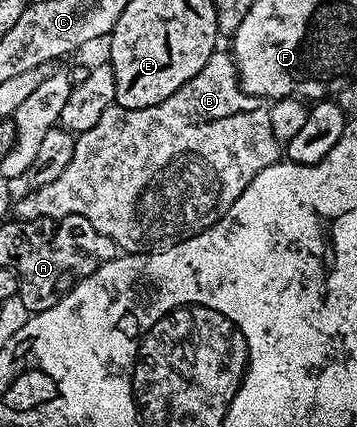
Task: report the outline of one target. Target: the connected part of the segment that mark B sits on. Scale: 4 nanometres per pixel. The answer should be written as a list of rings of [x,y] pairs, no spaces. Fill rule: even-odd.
[[[221,48],[214,50],[211,60],[207,60],[207,64],[203,64],[203,68],[199,68],[199,72],[195,72],[195,76],[191,76],[191,80],[187,80],[187,84],[183,84],[183,88],[171,92],[171,96],[167,96],[167,100],[163,100],[151,108],[132,110],[116,104],[109,106],[93,128],[76,135],[74,155],[63,172],[55,180],[52,180],[51,184],[30,189],[29,194],[23,195],[18,202],[16,199],[16,217],[21,220],[35,218],[56,220],[72,214],[83,216],[83,220],[91,220],[91,224],[95,224],[95,228],[99,228],[99,232],[103,232],[103,236],[111,236],[111,240],[116,244],[118,251],[127,254],[153,254],[156,250],[166,250],[199,232],[203,232],[211,224],[218,222],[227,212],[227,208],[231,208],[231,204],[235,204],[235,200],[239,200],[243,188],[247,188],[247,184],[251,184],[251,180],[255,180],[255,176],[259,176],[259,172],[263,172],[263,168],[267,168],[272,162],[278,161],[283,154],[275,132],[271,132],[269,106],[262,99],[247,93],[242,88],[241,81],[237,78],[237,63],[234,62],[232,53],[225,51],[224,54],[223,50]]]

